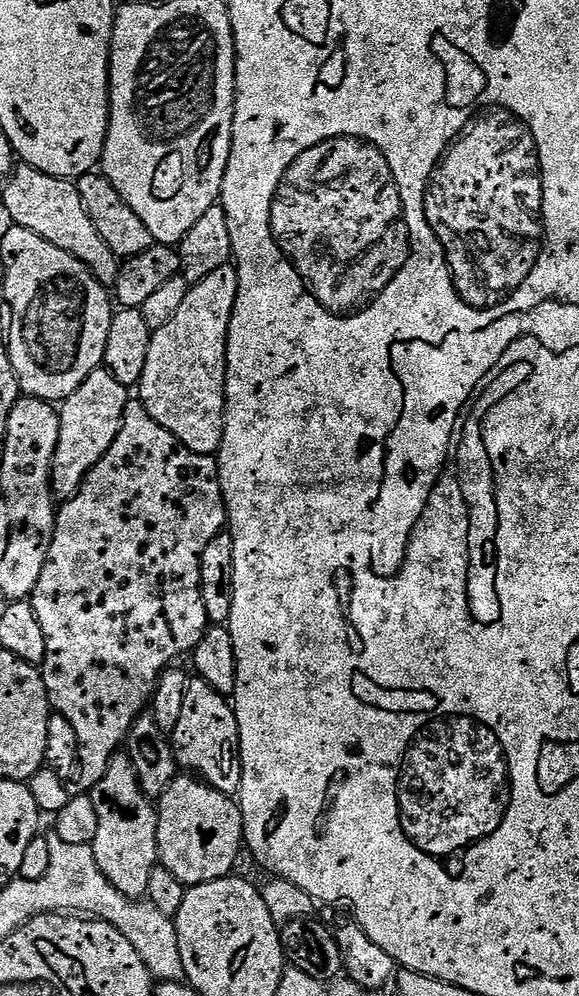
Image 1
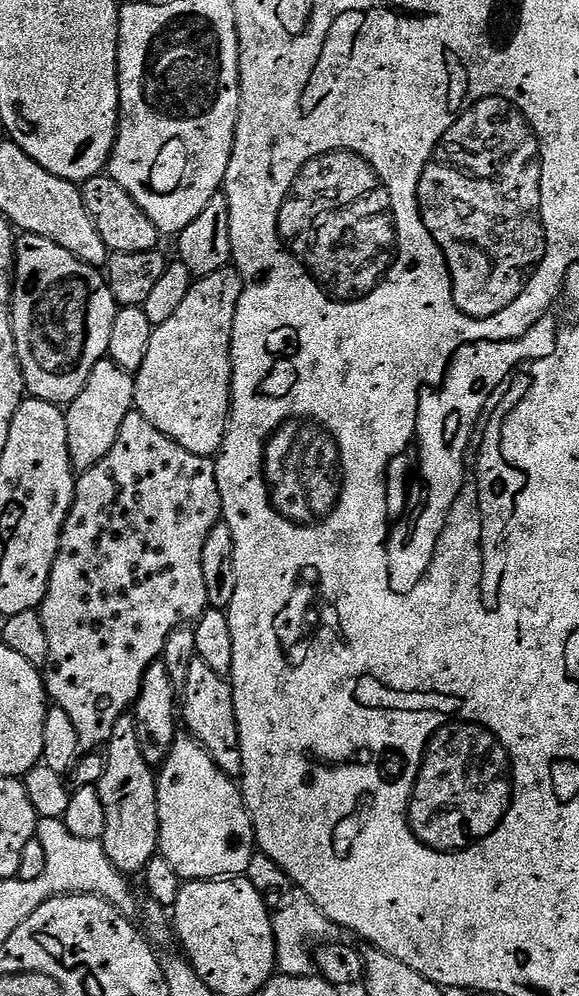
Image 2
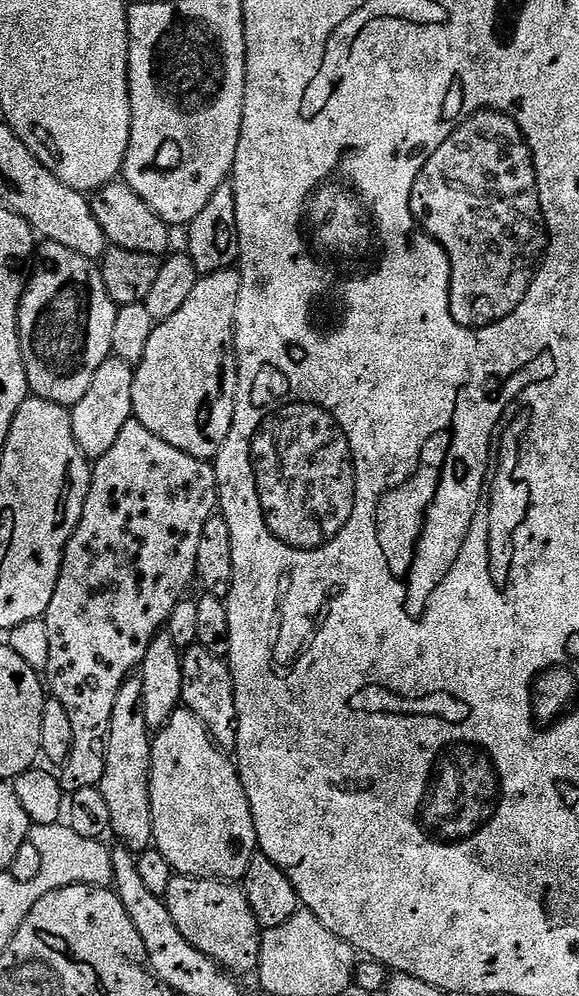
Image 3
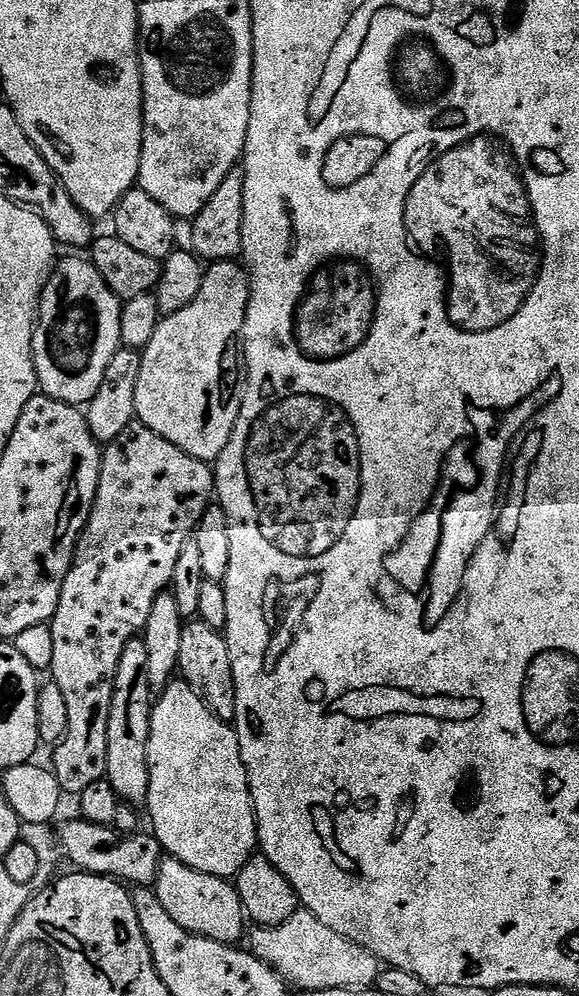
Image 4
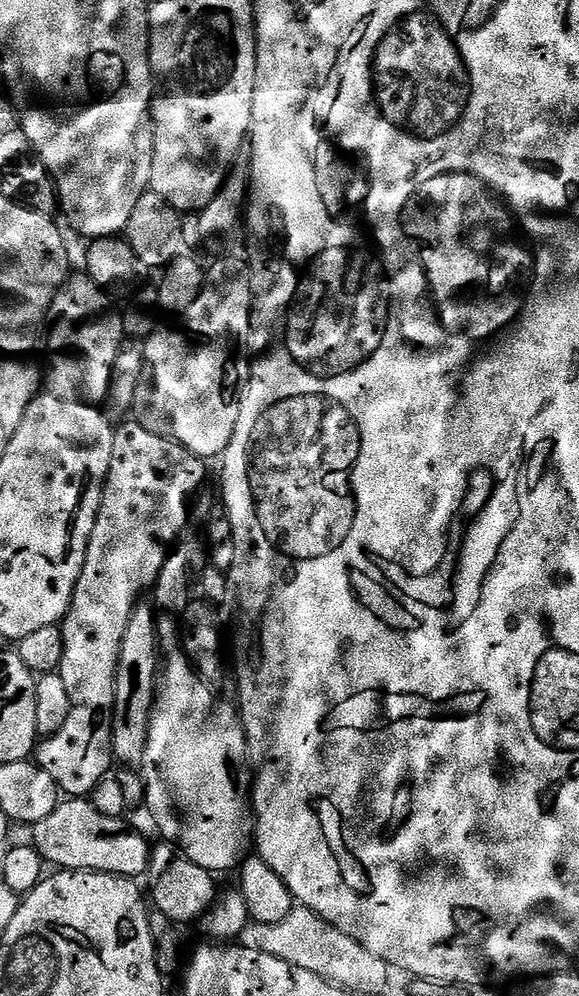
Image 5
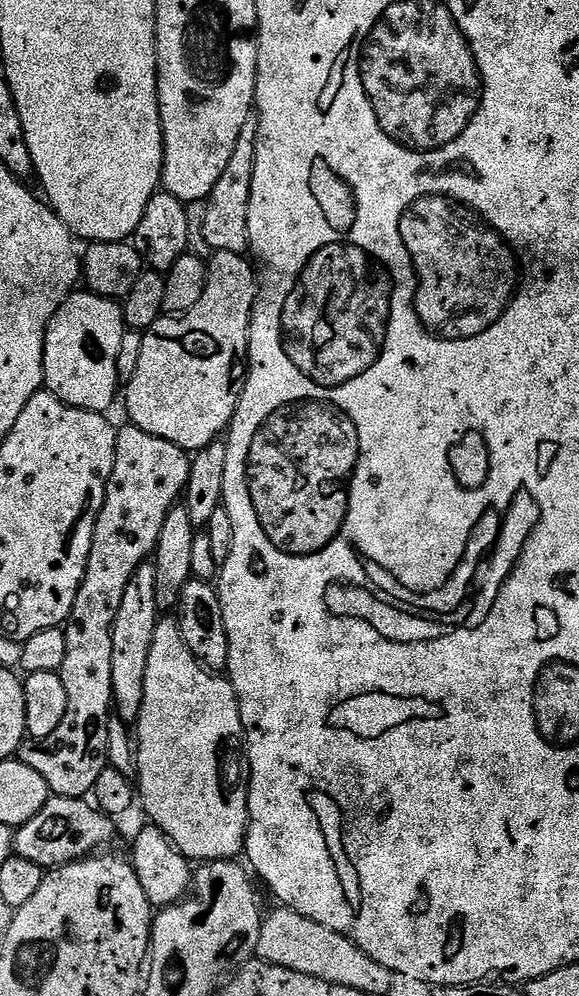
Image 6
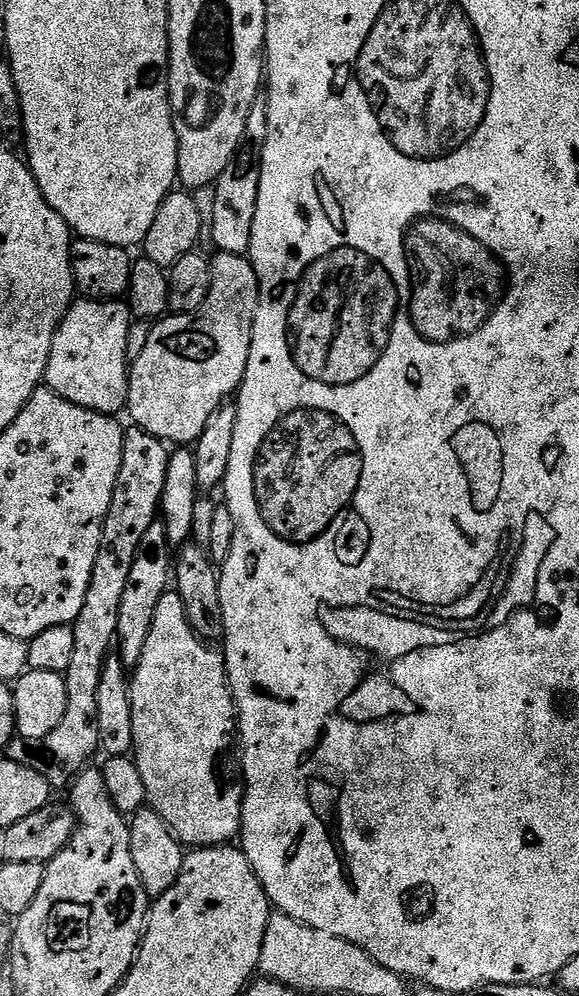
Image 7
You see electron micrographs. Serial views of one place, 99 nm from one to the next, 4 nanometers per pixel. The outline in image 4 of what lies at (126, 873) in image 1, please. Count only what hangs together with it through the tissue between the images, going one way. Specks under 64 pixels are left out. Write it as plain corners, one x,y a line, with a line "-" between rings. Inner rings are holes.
143,639
131,640
118,658
118,670
112,691
110,730
106,742
106,779
114,786
117,796
125,804
144,806
150,790
150,766
148,765
148,739
154,693
146,678
146,646

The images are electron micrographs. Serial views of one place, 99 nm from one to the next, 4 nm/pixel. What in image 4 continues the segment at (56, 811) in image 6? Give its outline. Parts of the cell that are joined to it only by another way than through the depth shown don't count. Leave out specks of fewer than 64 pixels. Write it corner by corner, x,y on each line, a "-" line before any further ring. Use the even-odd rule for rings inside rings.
75,818
58,828
58,844
73,869
91,872
94,876
111,876
128,886
152,888
160,873
160,863
166,859
164,847
155,834
121,836
115,827
92,824
89,820

